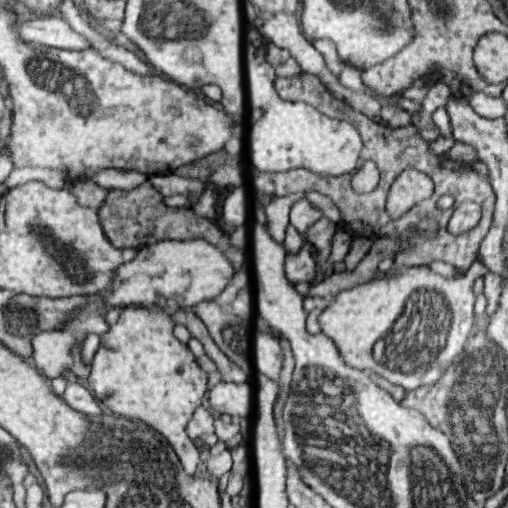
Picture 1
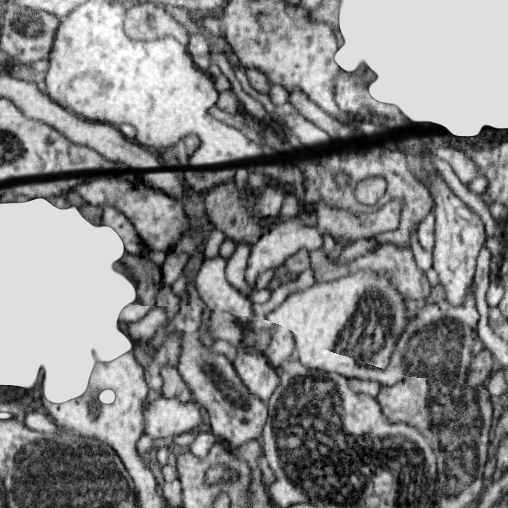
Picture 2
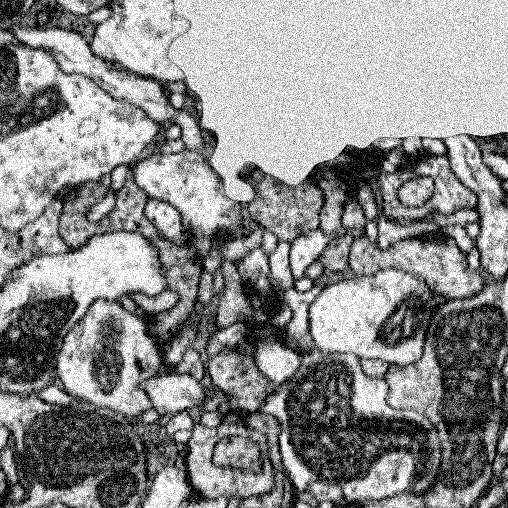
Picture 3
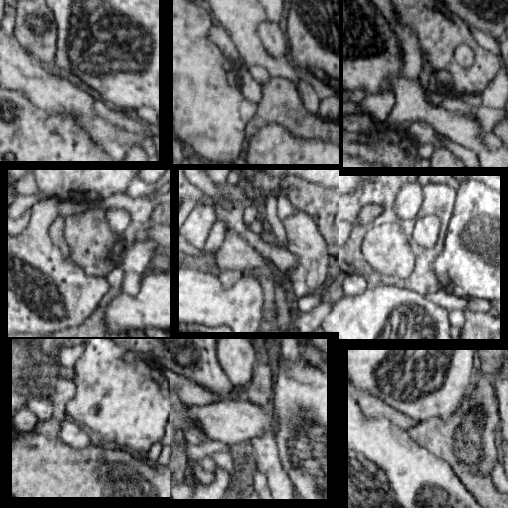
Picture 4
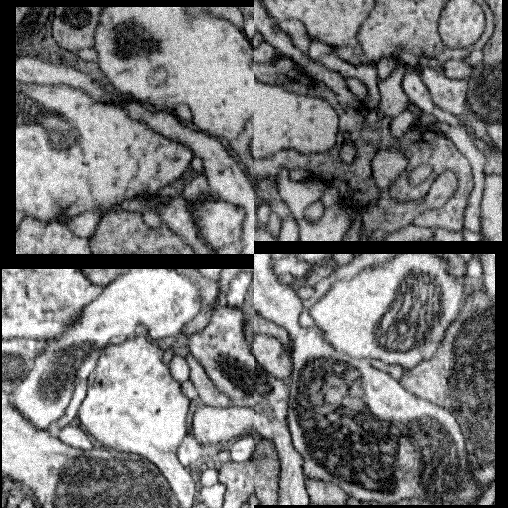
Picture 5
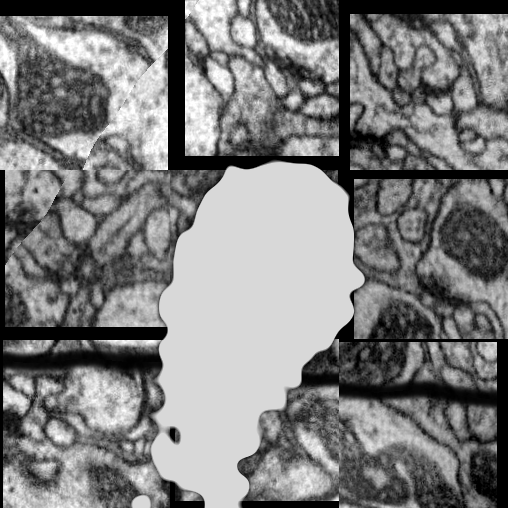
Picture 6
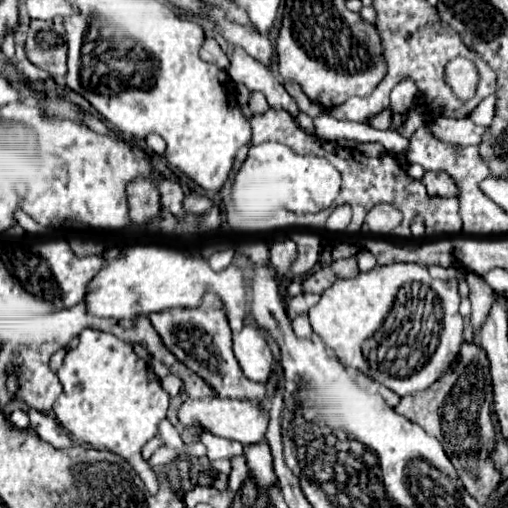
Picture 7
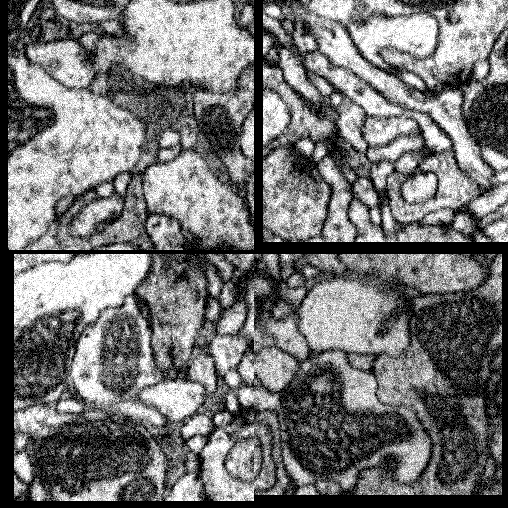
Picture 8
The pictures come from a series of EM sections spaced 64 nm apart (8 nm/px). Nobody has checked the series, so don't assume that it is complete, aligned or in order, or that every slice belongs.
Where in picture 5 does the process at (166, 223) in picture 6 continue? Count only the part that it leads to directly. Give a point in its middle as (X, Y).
(220, 223)

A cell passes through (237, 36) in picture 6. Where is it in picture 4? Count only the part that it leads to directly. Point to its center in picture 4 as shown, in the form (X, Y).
(272, 38)

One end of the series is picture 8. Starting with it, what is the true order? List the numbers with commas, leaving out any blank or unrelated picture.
8, 3, 2, 5, 1, 7, 4, 6

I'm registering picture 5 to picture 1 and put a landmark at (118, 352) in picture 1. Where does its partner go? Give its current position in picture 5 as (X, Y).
(107, 387)

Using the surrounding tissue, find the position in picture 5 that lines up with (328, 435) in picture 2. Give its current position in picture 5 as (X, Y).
(350, 417)

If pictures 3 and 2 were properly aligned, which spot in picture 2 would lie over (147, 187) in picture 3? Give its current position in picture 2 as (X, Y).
(101, 205)

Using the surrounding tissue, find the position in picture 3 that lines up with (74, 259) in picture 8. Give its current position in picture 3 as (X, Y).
(63, 251)

